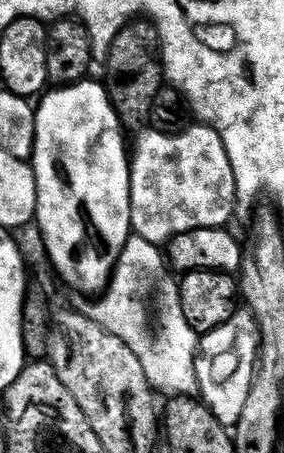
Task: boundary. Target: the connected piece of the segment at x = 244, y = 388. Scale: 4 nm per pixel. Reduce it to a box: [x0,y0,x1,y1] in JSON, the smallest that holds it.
[196,310,260,429]

